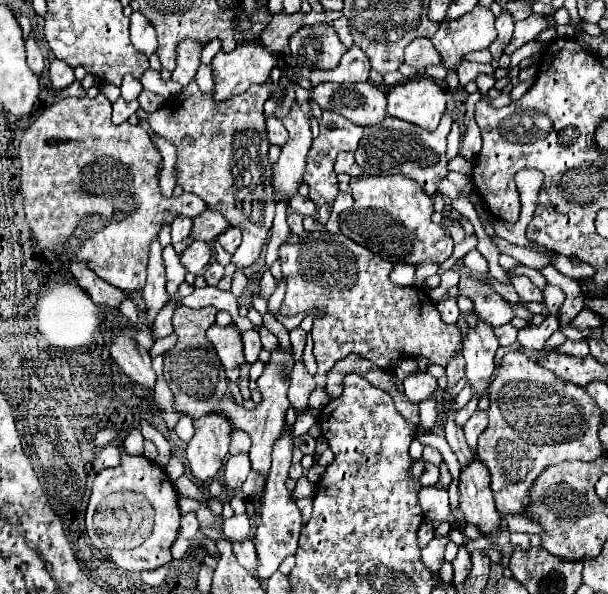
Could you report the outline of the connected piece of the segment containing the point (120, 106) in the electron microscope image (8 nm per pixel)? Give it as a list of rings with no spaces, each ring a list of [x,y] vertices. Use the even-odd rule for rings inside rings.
[[[118,98],[118,100],[112,104],[112,122],[114,122],[114,124],[122,124],[122,122],[126,122],[136,110],[138,110],[138,100],[126,102],[124,98]]]

